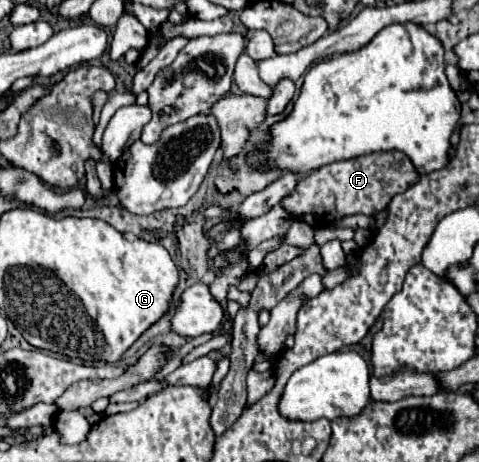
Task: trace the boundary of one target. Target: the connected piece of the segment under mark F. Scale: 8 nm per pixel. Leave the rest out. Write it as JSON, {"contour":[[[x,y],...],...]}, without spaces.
{"contour":[[[400,151],[390,153],[370,153],[364,157],[336,161],[330,165],[312,171],[310,175],[302,177],[288,197],[280,201],[282,209],[288,211],[294,219],[308,223],[312,229],[328,227],[330,223],[340,221],[346,215],[368,215],[374,217],[378,211],[386,209],[390,199],[414,183],[418,183],[420,175],[408,155]]]}

